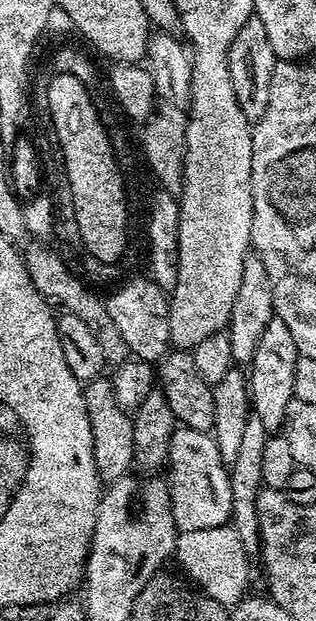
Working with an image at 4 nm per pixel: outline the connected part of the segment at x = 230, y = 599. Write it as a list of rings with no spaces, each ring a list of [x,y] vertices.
[[[228,525],[178,533],[175,562],[176,558],[178,564],[189,573],[190,580],[197,582],[196,589],[205,597],[214,598],[222,604],[233,604],[246,593],[251,559],[245,554],[239,536]]]

